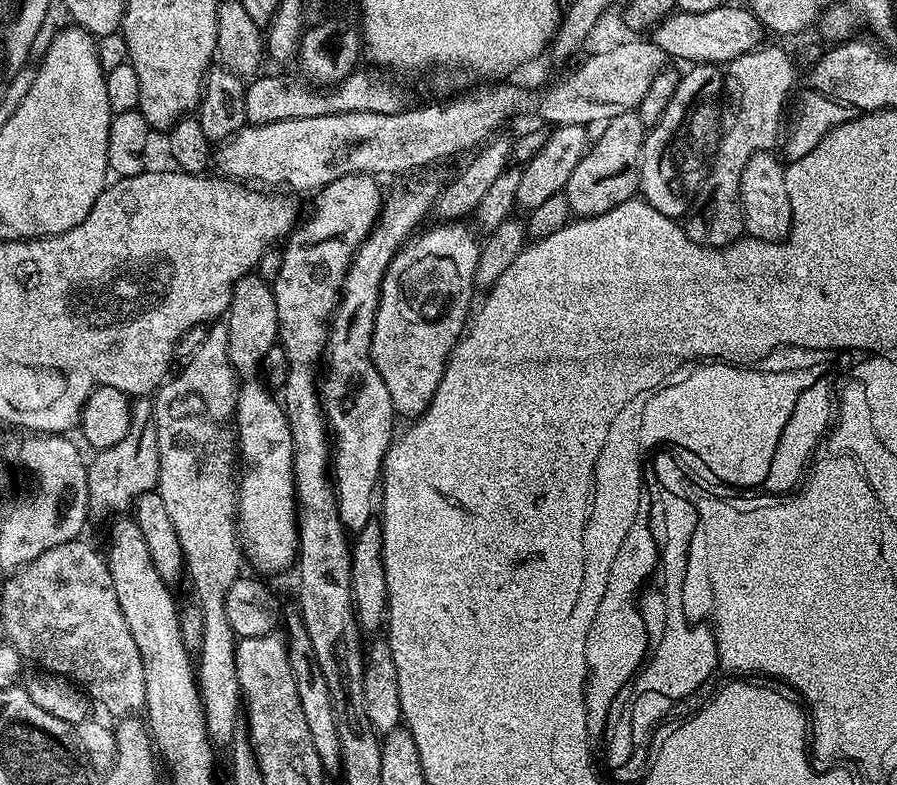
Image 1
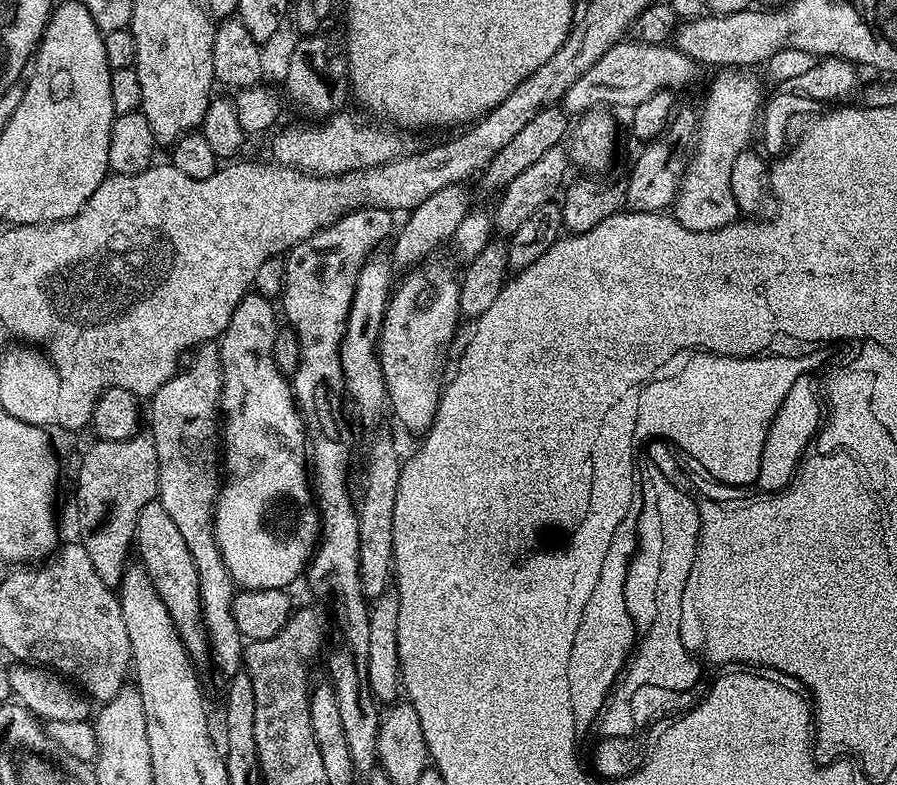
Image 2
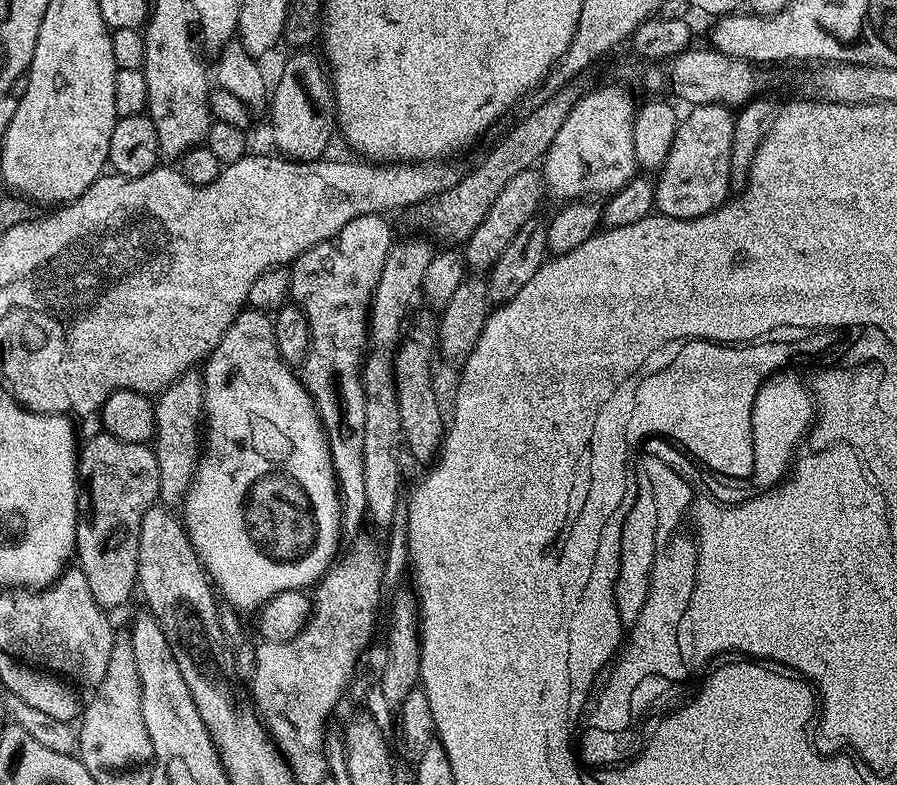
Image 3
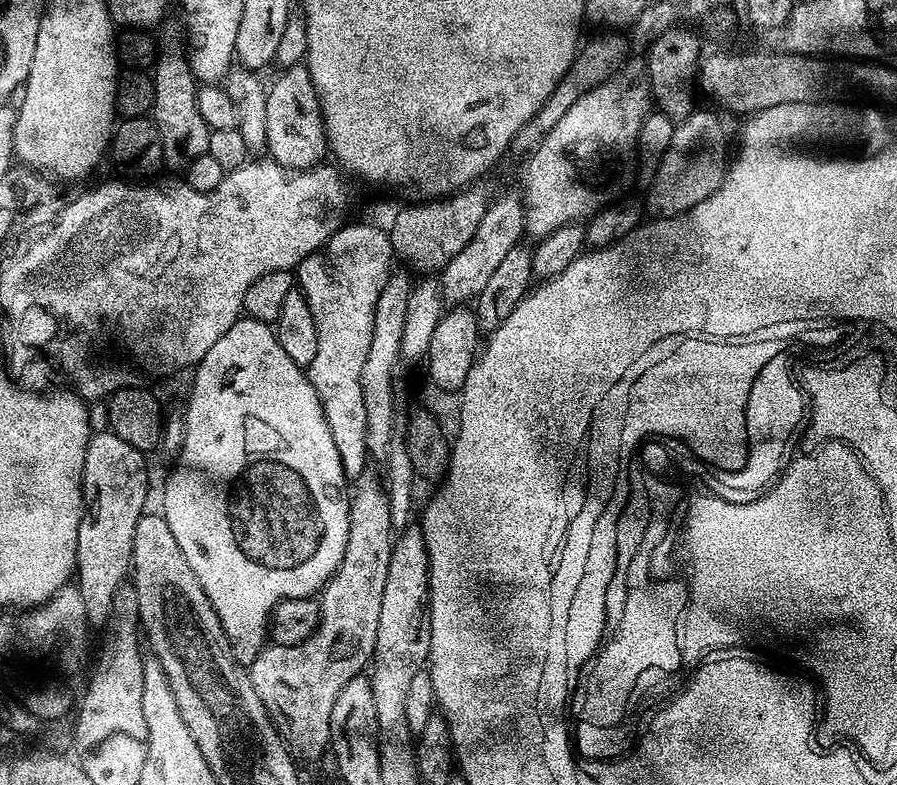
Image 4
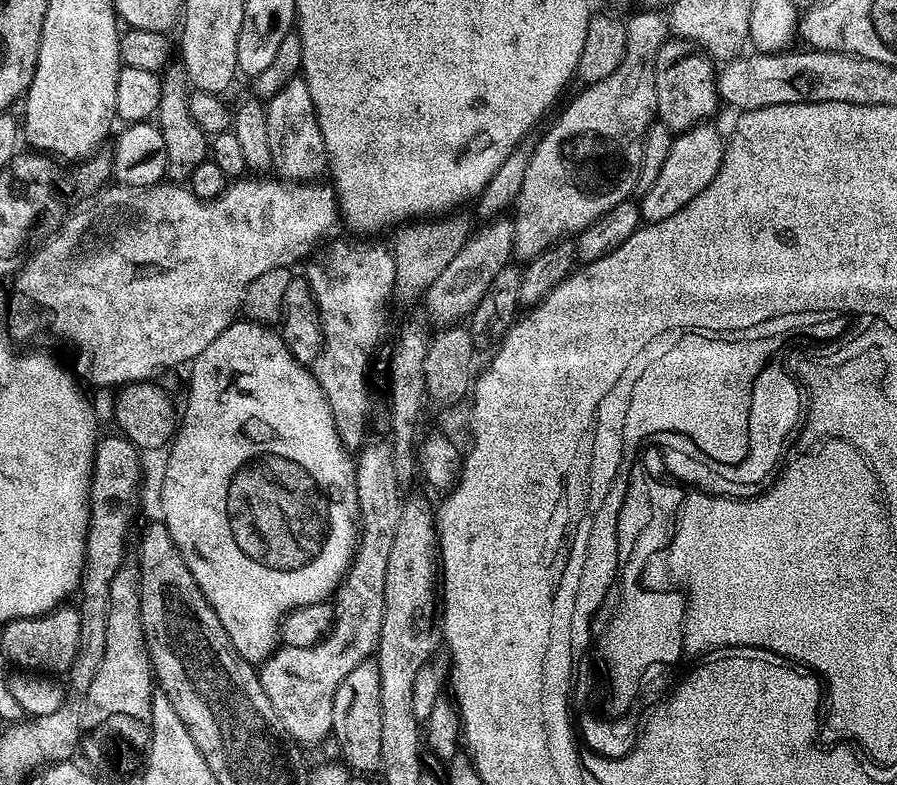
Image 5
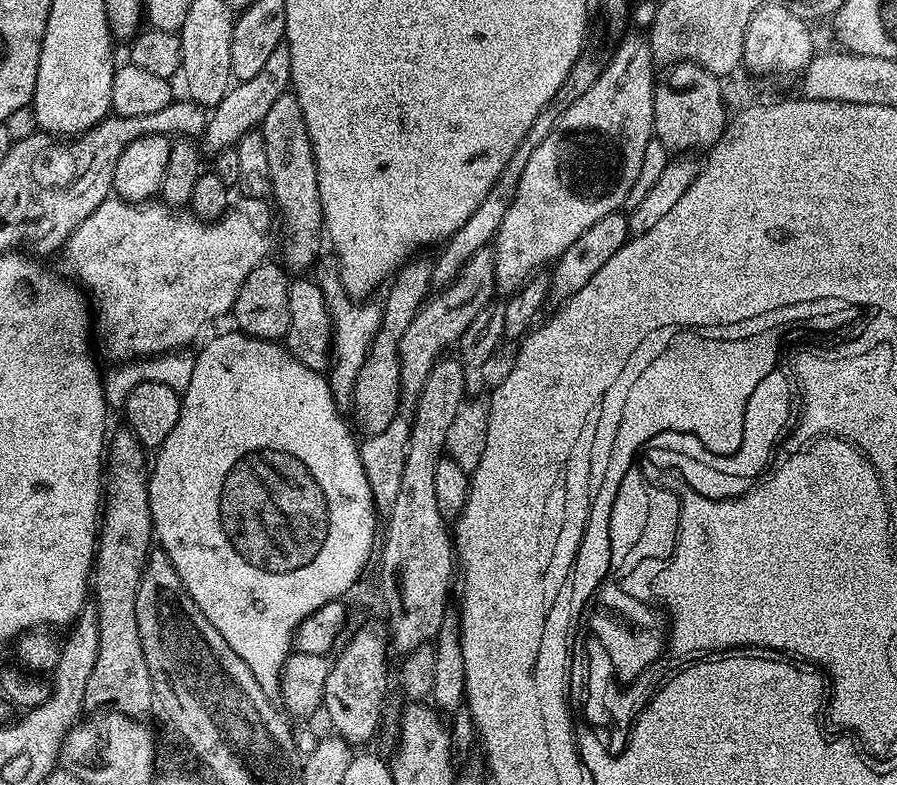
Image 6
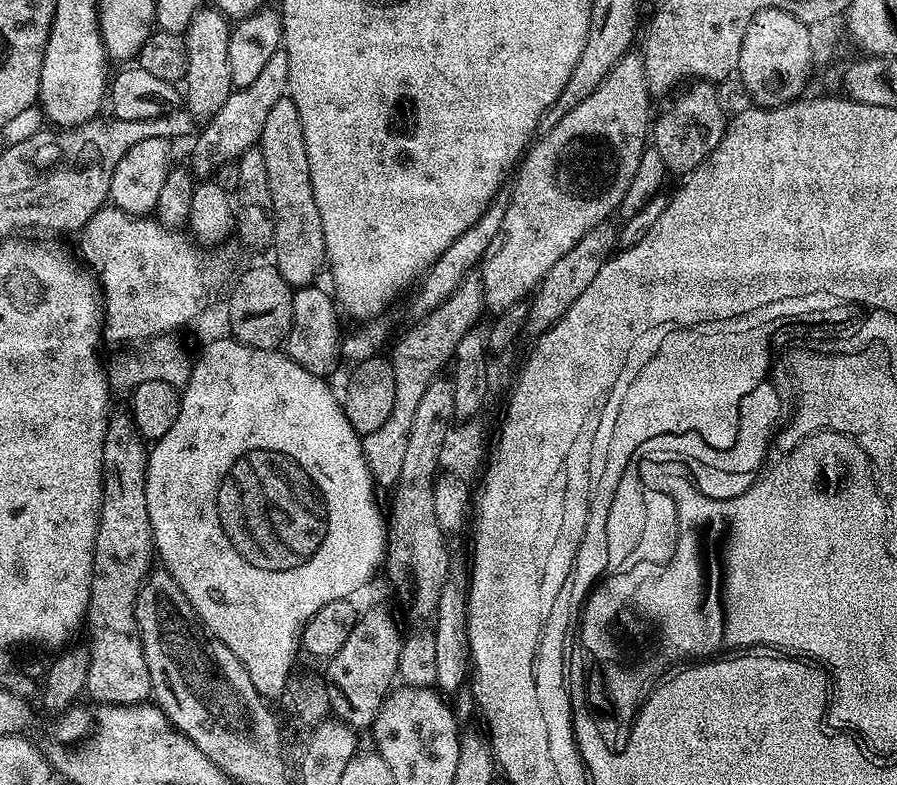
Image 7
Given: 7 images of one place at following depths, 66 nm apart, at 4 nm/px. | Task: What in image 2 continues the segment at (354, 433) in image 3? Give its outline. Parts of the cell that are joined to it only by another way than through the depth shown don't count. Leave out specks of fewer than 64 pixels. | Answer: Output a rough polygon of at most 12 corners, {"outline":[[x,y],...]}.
{"outline":[[355,208],[286,253],[282,316],[310,445],[346,738],[376,741],[340,347],[358,274],[393,213]]}

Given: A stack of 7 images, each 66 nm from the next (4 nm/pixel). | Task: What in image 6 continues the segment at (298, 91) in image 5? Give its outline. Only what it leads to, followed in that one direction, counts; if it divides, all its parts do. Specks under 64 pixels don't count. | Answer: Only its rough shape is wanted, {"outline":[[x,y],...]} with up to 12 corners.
{"outline":[[286,91],[262,131],[282,264],[304,274],[324,232],[306,118]]}

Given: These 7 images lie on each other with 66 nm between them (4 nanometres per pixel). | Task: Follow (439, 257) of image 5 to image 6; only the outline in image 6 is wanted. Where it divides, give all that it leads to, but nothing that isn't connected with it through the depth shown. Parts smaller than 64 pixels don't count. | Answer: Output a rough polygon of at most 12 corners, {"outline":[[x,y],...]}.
{"outline":[[409,261],[382,302],[352,391],[353,425],[382,434],[399,412],[400,342],[431,289]]}

